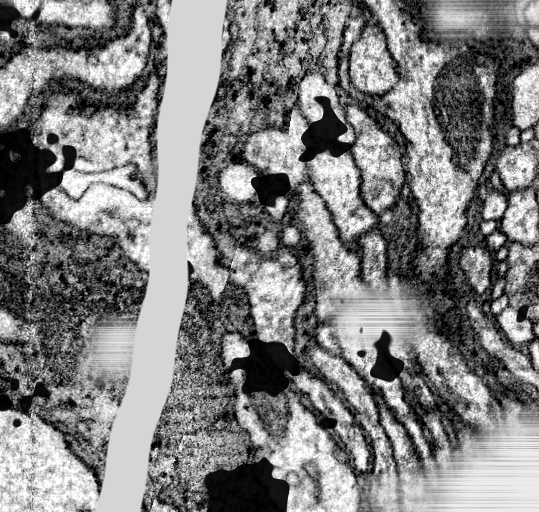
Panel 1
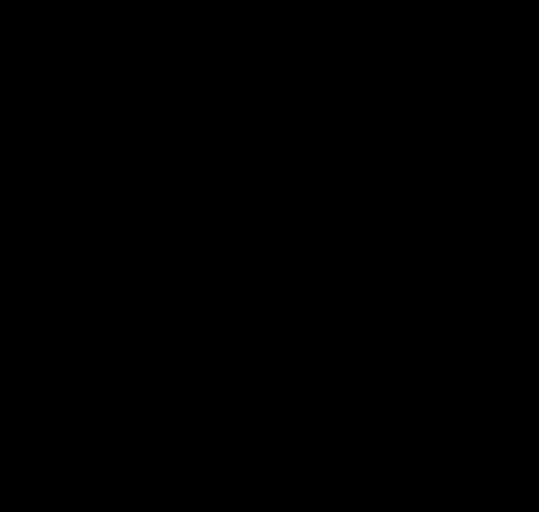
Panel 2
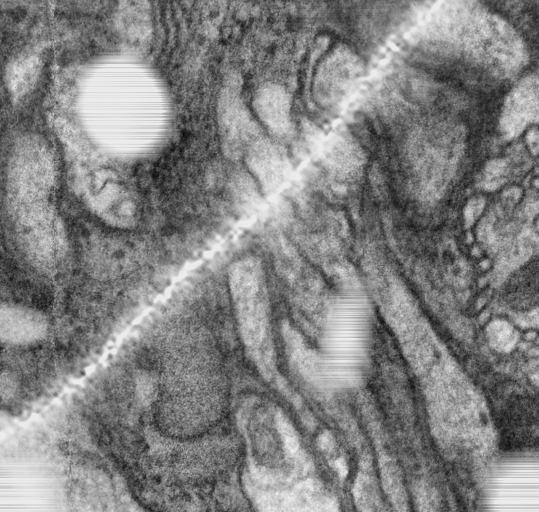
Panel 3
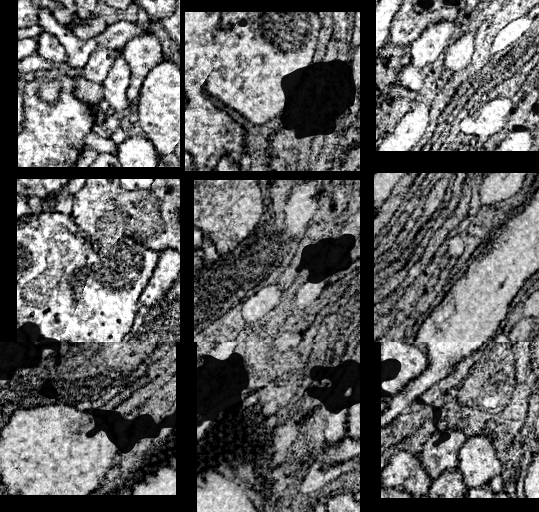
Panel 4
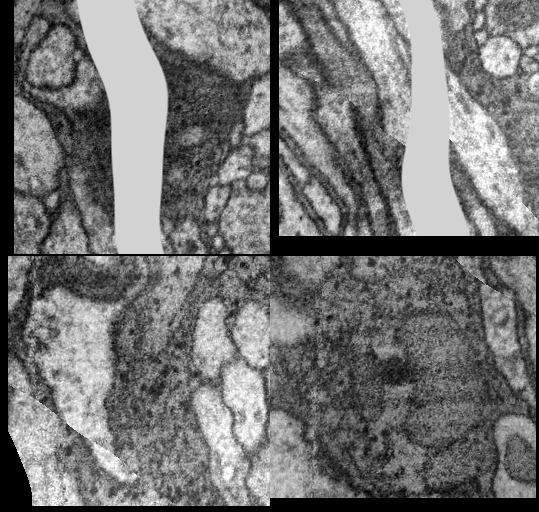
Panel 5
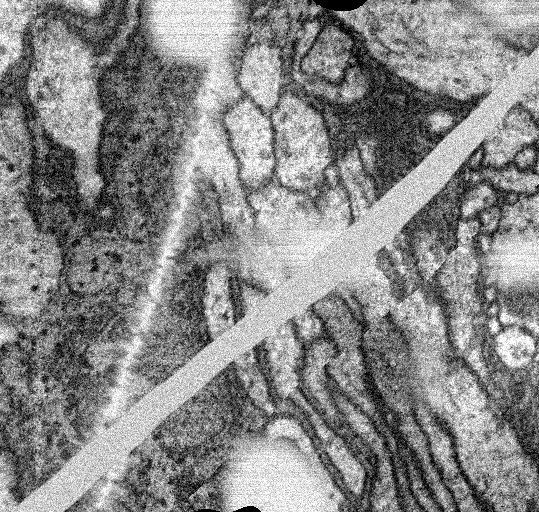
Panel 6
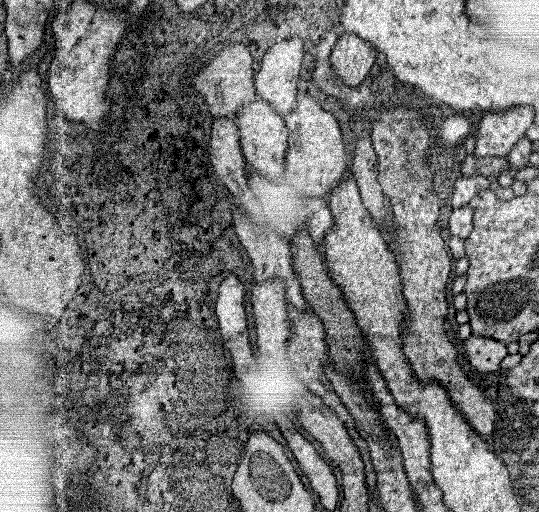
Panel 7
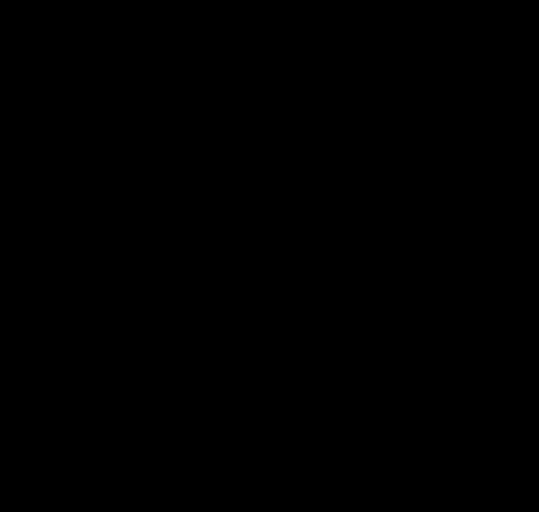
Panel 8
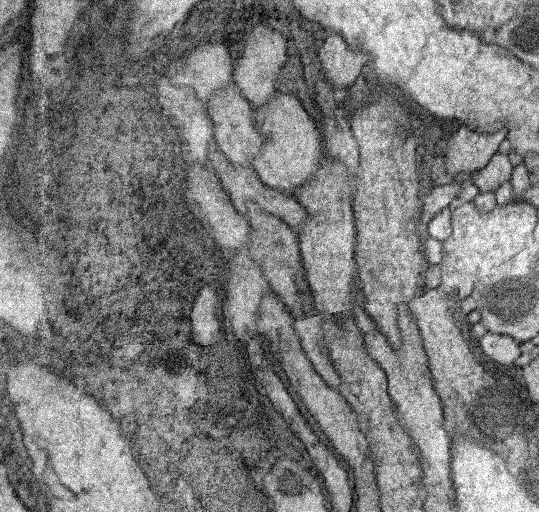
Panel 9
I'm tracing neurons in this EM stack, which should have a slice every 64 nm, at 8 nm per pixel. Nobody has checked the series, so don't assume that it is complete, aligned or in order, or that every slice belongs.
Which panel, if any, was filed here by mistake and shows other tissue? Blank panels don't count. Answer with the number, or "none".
4

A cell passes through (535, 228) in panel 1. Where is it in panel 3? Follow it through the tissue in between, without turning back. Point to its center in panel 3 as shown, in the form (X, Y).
(512, 196)

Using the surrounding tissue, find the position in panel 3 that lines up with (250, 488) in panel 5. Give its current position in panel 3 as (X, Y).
(289, 237)

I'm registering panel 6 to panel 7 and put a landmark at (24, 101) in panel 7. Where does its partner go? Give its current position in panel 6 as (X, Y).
(2, 110)

